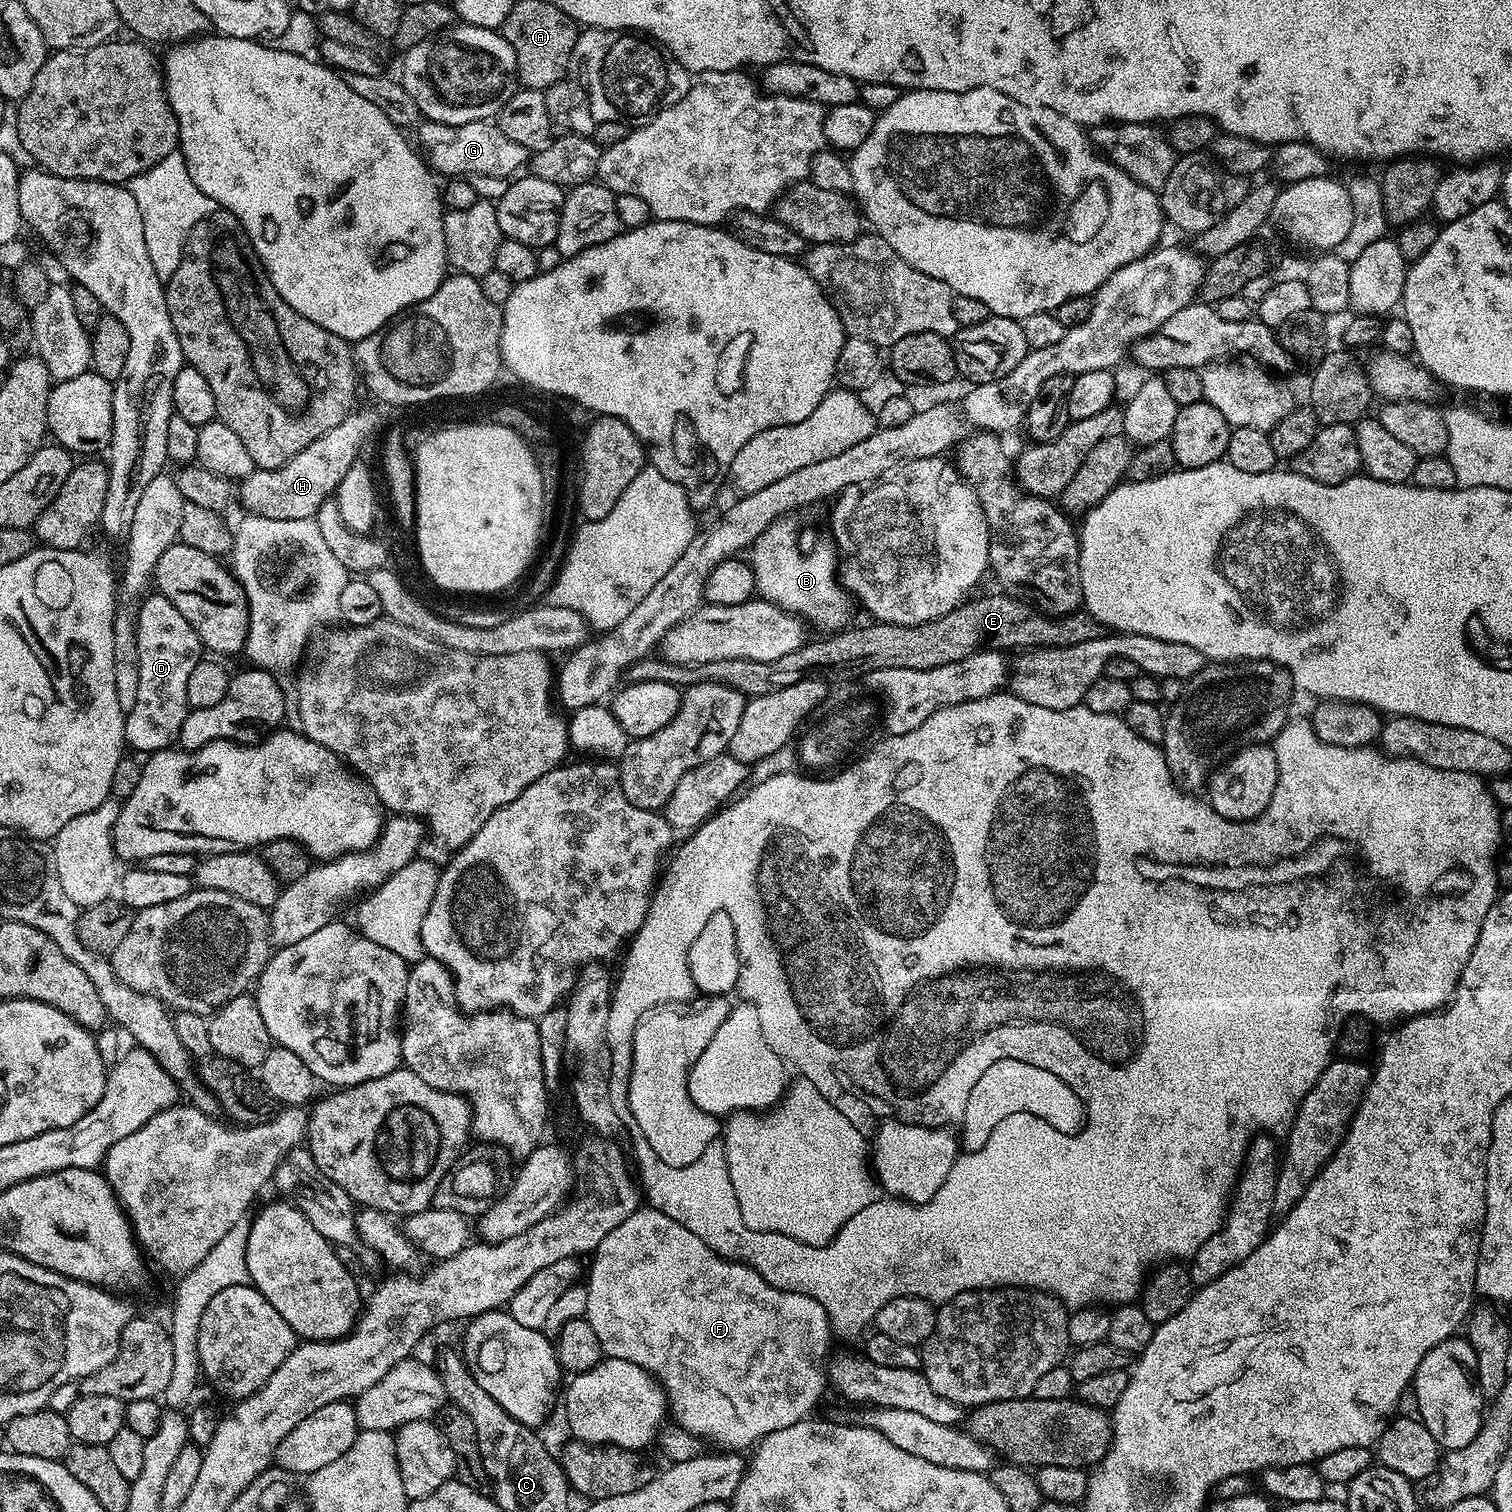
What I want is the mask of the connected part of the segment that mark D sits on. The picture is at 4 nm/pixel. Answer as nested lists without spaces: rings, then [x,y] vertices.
[[[150,596],[141,603],[136,622],[138,698],[135,699],[134,708],[124,718],[127,747],[137,748],[145,754],[163,752],[177,743],[182,722],[190,711],[186,682],[196,663],[202,659],[202,645],[190,622],[178,614],[165,596]]]

